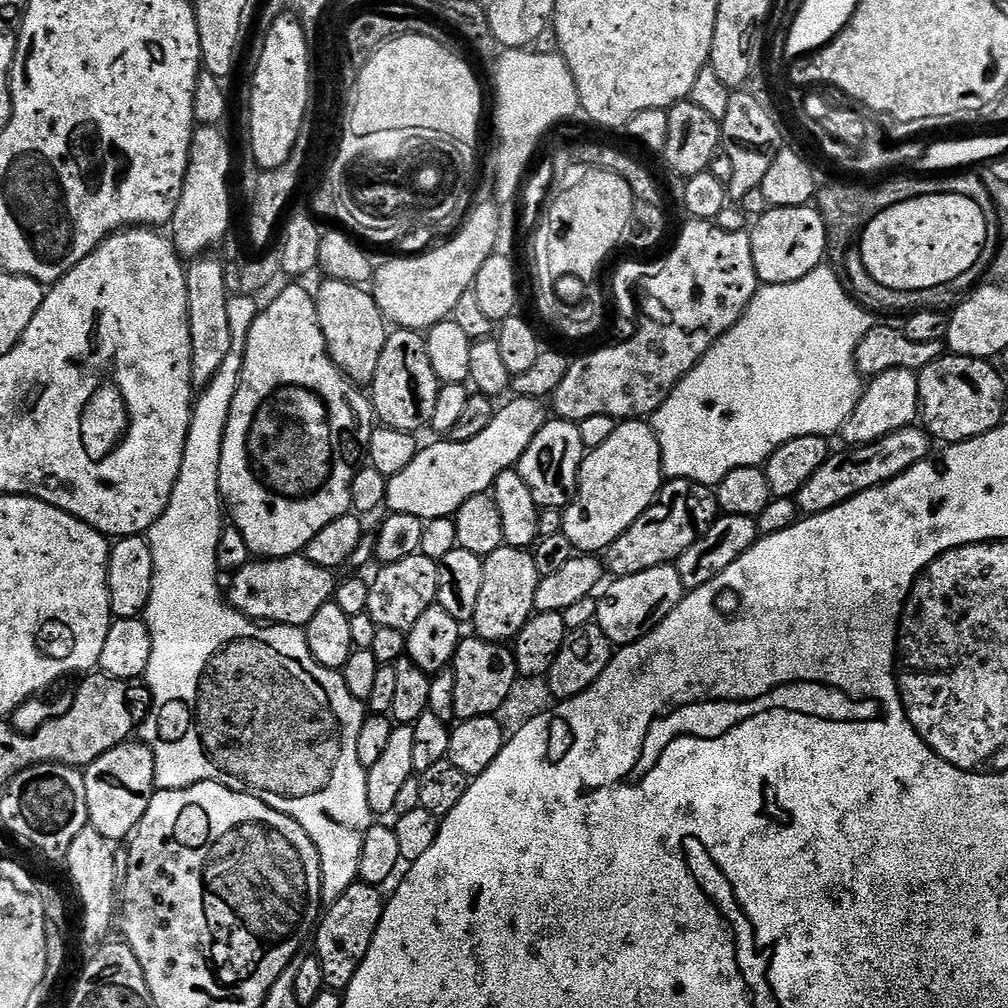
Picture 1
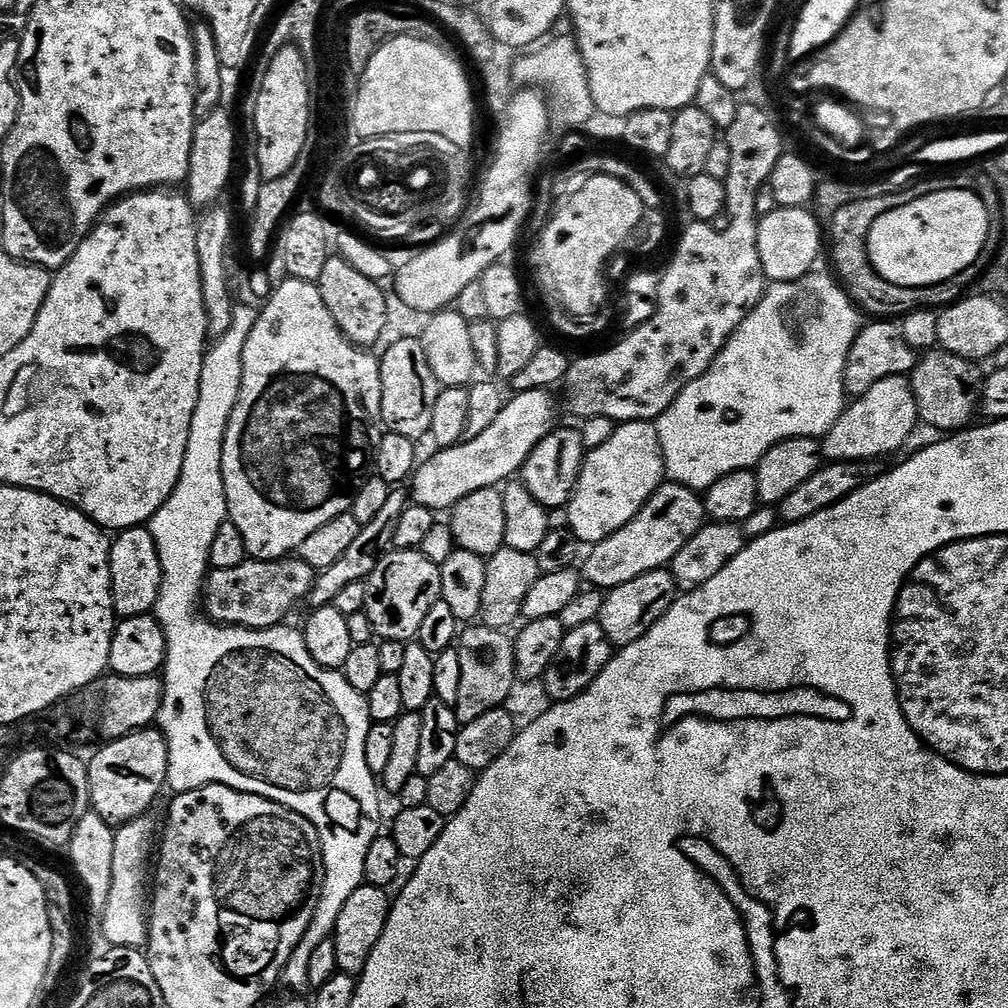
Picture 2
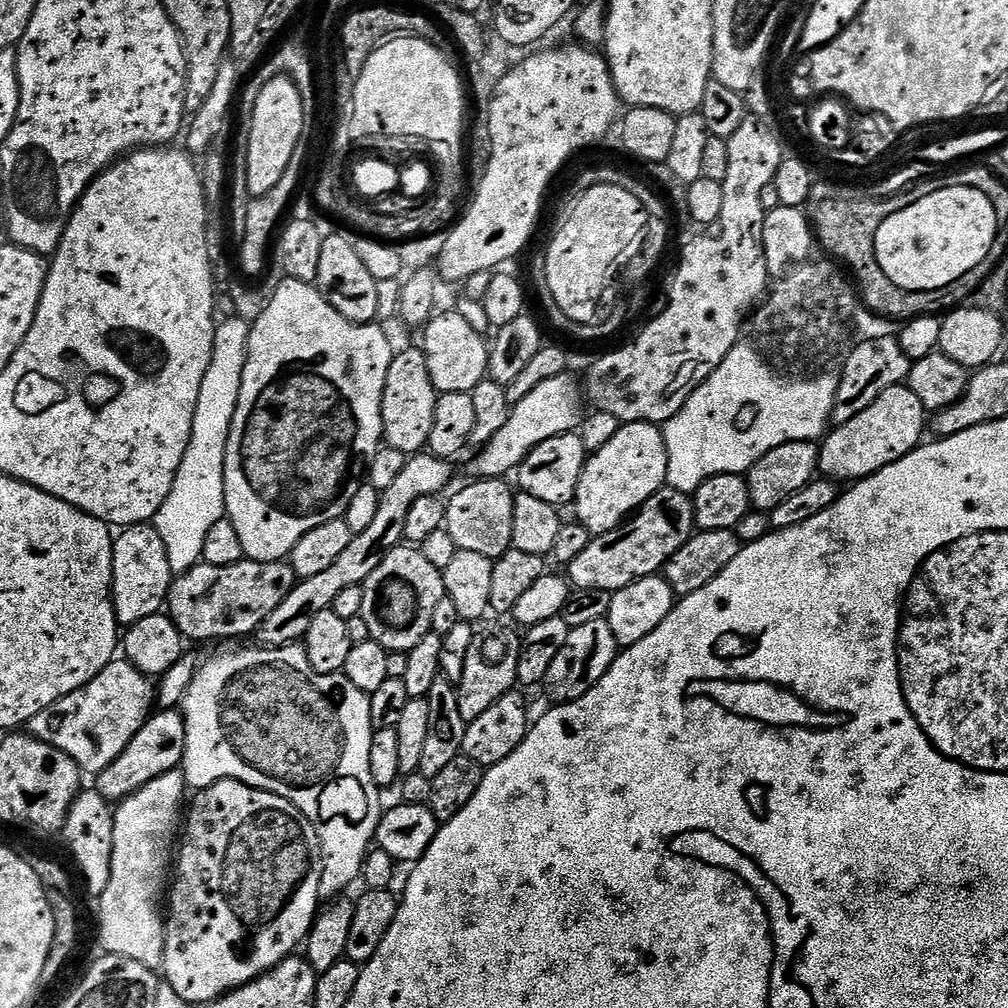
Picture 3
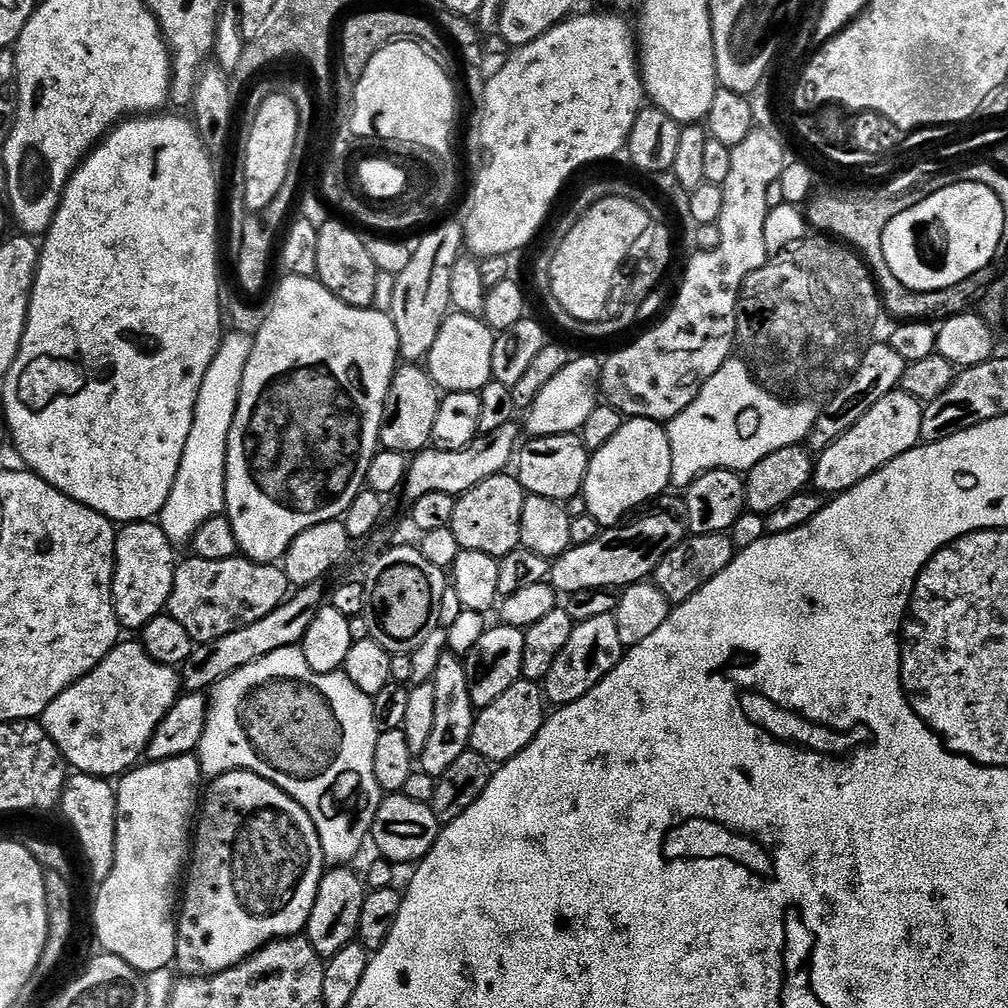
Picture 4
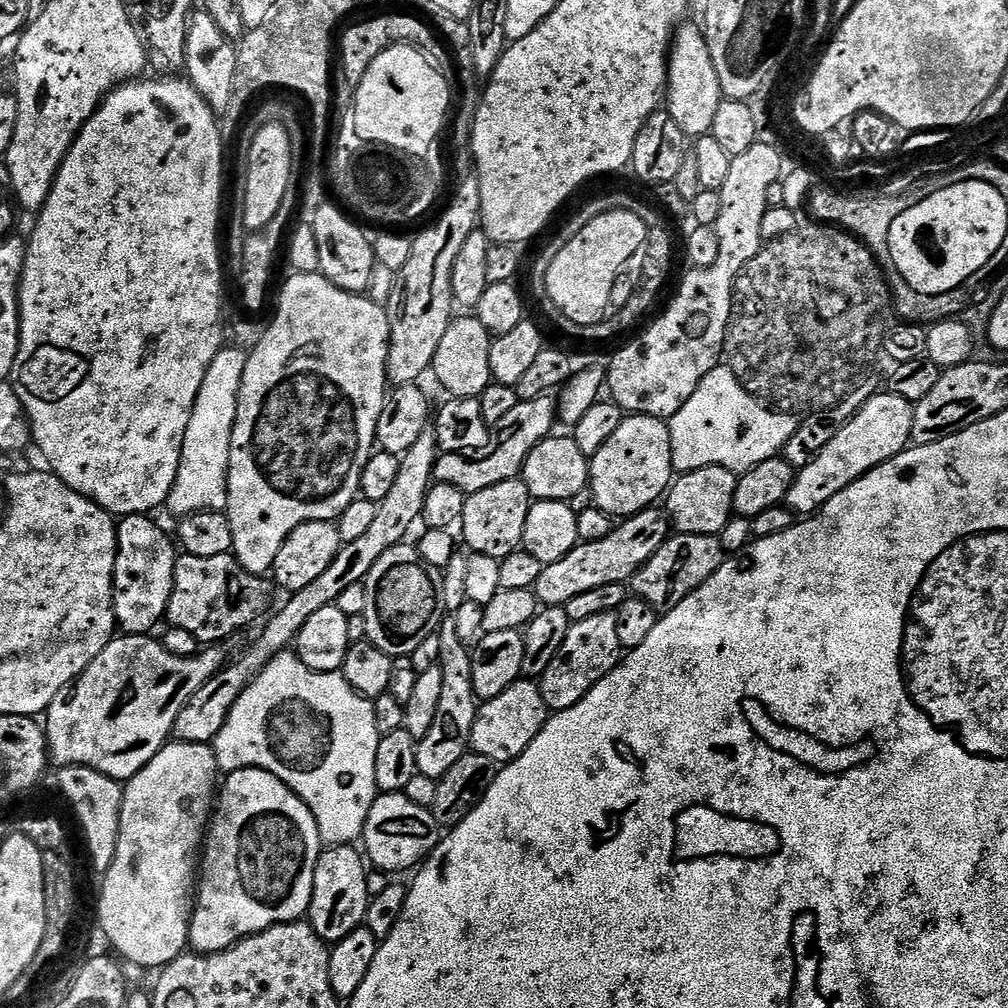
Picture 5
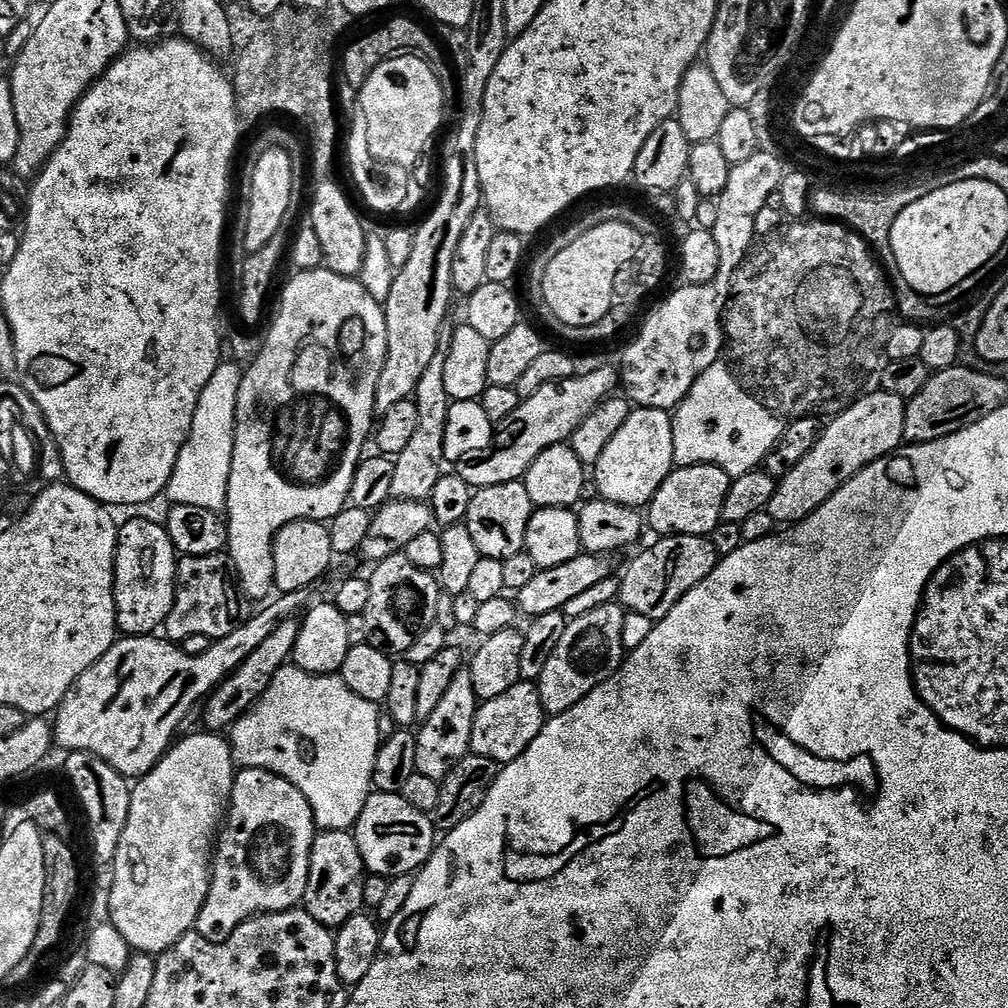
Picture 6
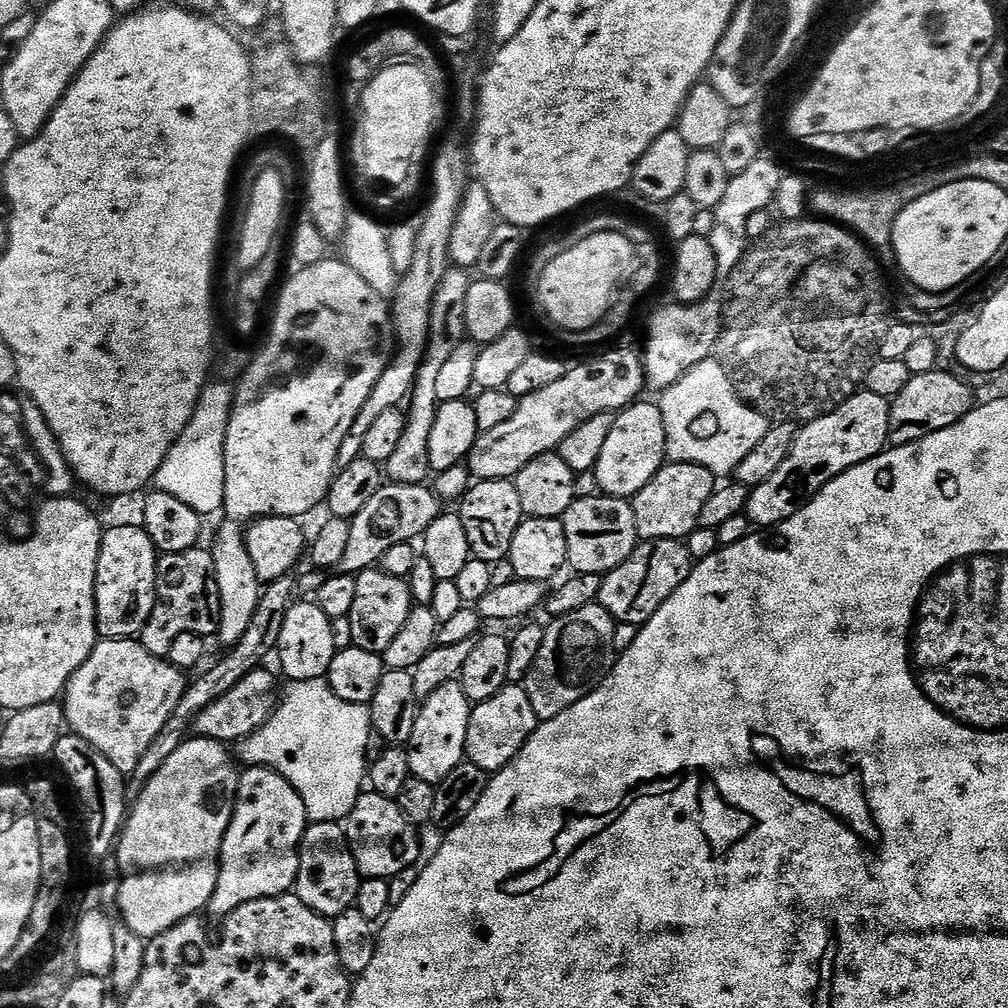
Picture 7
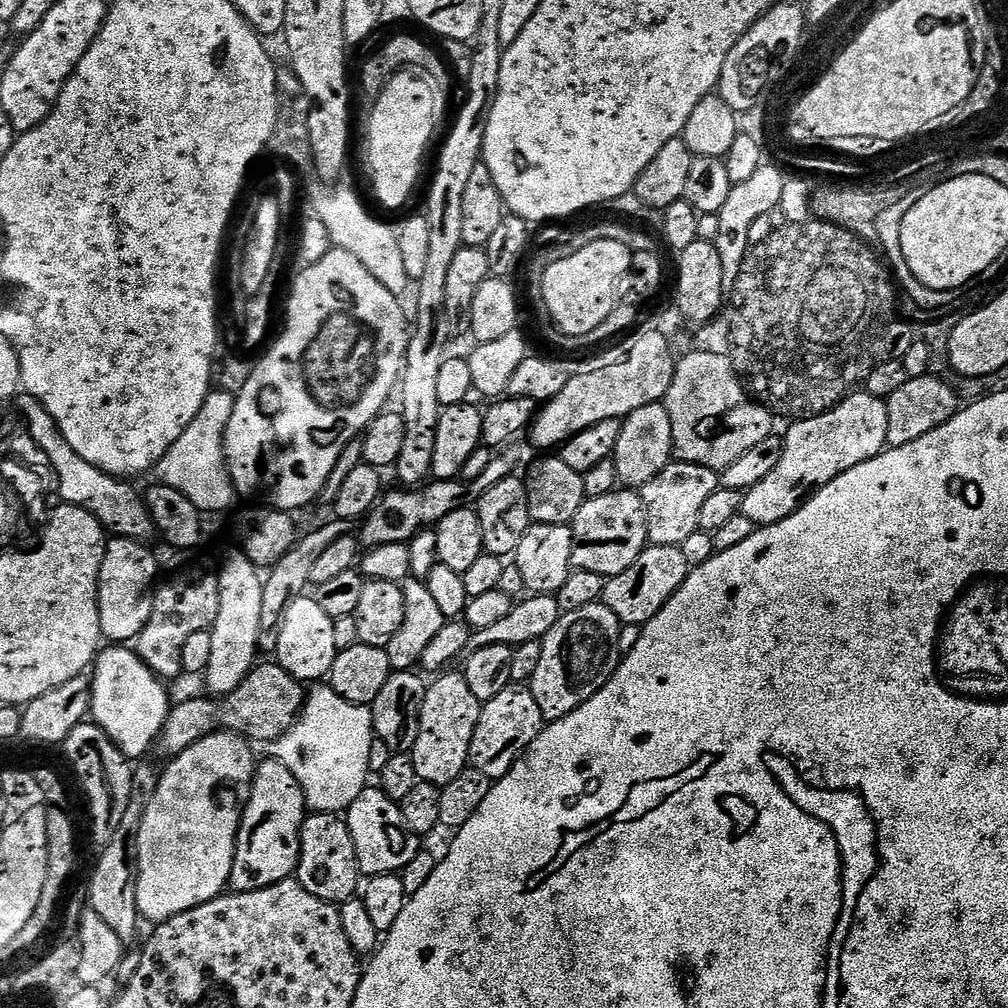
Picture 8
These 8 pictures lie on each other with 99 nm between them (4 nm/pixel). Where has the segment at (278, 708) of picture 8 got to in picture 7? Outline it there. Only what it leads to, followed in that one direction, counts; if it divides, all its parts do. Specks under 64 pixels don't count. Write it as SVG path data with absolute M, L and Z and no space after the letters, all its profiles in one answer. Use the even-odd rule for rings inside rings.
M264 666L256 668L246 674L246 678L242 678L234 690L222 694L218 702L210 702L210 706L196 716L192 732L201 740L218 740L225 746L232 746L258 731L272 717L282 695L282 684L276 681L277 673L267 672L266 669Z

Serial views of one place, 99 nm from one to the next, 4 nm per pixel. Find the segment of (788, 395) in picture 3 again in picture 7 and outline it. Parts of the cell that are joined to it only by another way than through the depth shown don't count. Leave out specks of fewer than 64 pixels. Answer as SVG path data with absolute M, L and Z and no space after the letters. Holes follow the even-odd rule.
M715 358L698 362L674 386L663 389L661 396L658 403L666 426L667 459L709 468L717 478L731 477L738 462L762 442L770 427L761 412L740 401L726 370Z

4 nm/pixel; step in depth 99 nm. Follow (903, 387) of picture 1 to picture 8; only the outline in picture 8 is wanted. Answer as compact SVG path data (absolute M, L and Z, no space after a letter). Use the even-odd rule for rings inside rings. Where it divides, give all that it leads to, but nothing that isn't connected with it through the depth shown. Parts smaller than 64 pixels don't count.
M856 390L845 396L830 411L808 419L797 419L788 425L788 433L783 433L782 436L784 449L778 466L774 466L774 471L767 478L762 478L758 486L743 493L740 501L742 515L750 518L750 522L757 526L782 522L790 514L797 512L813 492L825 488L830 482L834 482L834 478L846 474L846 470L854 470L854 466L872 460L885 451L888 442L888 405L877 396L871 396L867 390Z

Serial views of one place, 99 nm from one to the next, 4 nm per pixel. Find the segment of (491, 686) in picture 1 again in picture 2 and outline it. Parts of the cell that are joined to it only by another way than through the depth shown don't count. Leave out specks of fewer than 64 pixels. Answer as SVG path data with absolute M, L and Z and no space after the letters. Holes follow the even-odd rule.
M483 622L473 623L459 633L456 652L461 662L461 682L458 685L458 698L455 705L456 716L461 725L474 722L474 718L482 718L490 710L504 706L510 688L517 682L514 666L513 637L499 628L489 628Z

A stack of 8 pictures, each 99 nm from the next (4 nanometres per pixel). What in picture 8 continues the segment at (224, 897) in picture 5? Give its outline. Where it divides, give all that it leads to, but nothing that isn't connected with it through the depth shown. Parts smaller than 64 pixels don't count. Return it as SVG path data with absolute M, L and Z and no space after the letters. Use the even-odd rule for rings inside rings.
M271 758L261 759L256 765L256 776L252 780L250 798L236 839L236 857L230 881L232 892L262 890L289 879L295 873L296 865L300 862L300 828L304 825L305 815L304 791L298 778L294 778L294 774L290 774L290 770L282 766L282 762Z

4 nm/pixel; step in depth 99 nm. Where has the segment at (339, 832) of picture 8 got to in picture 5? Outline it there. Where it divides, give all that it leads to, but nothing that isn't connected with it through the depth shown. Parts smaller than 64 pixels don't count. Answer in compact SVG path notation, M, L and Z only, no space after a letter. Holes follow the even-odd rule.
M352 846L325 847L320 853L314 870L314 890L306 920L311 924L314 934L329 946L342 942L342 938L364 927L370 899L366 890L369 869L366 867L365 857L359 851L356 853L356 850Z

